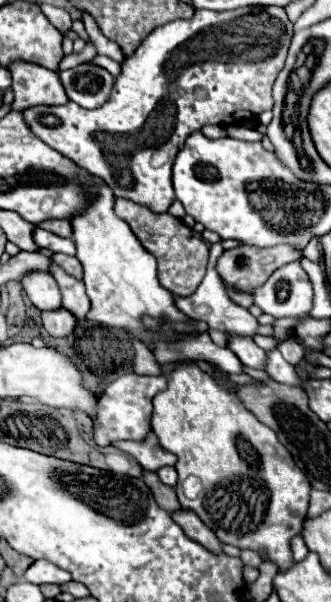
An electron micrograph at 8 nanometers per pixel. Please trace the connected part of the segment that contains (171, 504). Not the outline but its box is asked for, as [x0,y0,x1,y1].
[143,472,181,514]

